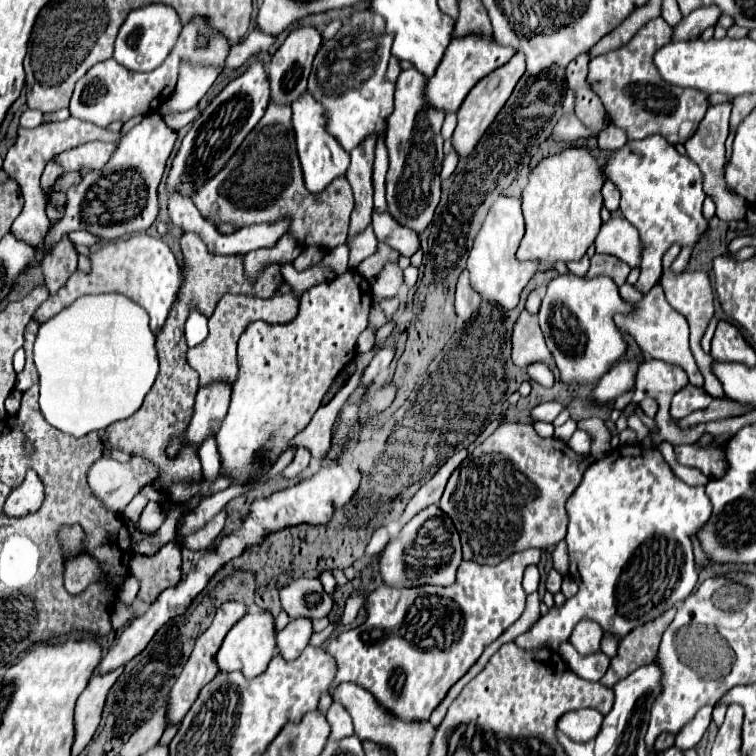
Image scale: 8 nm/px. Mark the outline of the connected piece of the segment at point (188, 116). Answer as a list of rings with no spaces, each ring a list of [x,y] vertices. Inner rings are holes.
[[[193,106],[191,110],[187,110],[187,112],[171,112],[171,114],[165,114],[163,118],[167,120],[167,124],[171,126],[171,128],[177,128],[177,130],[181,130],[185,124],[189,124],[191,120],[195,120],[197,116],[199,116],[199,106]]]

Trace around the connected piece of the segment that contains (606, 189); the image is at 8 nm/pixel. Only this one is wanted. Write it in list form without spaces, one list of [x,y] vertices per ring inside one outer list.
[[[605,180],[605,184],[603,184],[603,188],[601,188],[601,194],[603,194],[603,198],[605,198],[605,206],[607,206],[607,210],[617,210],[619,208],[619,190],[617,190],[617,186],[611,182],[611,180]]]

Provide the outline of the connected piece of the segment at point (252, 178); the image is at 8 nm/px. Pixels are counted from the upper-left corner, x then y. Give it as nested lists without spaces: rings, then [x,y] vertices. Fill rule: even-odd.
[[[269,104],[265,116],[245,138],[245,144],[233,154],[233,160],[193,196],[193,204],[211,224],[275,224],[289,218],[287,234],[293,236],[299,246],[325,246],[331,250],[347,240],[353,190],[347,178],[337,178],[321,196],[309,196],[309,192],[305,192],[295,150],[291,108]]]

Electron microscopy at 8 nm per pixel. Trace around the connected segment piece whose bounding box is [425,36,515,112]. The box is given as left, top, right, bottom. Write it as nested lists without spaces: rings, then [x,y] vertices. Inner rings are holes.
[[[467,36],[467,38],[453,38],[451,44],[447,46],[443,60],[439,62],[437,70],[433,76],[427,78],[425,82],[425,102],[429,104],[429,108],[435,110],[443,110],[443,112],[457,112],[457,108],[461,106],[463,98],[467,96],[467,92],[489,72],[493,72],[495,68],[503,66],[511,56],[513,56],[513,48],[503,48],[499,44],[495,44],[491,38],[481,38],[481,36]],[[483,54],[491,54],[495,60],[489,62],[489,58],[485,58]]]

